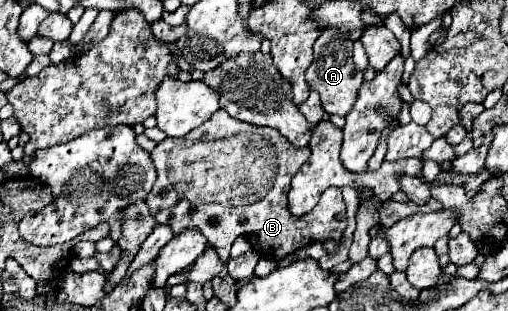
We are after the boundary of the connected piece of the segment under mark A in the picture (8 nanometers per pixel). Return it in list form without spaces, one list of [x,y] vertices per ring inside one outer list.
[[[322,29],[316,45],[314,45],[314,61],[306,71],[306,81],[310,89],[320,93],[322,109],[330,115],[346,115],[358,95],[358,89],[362,85],[364,73],[360,69],[354,69],[352,61],[352,41],[346,31],[342,29]]]

